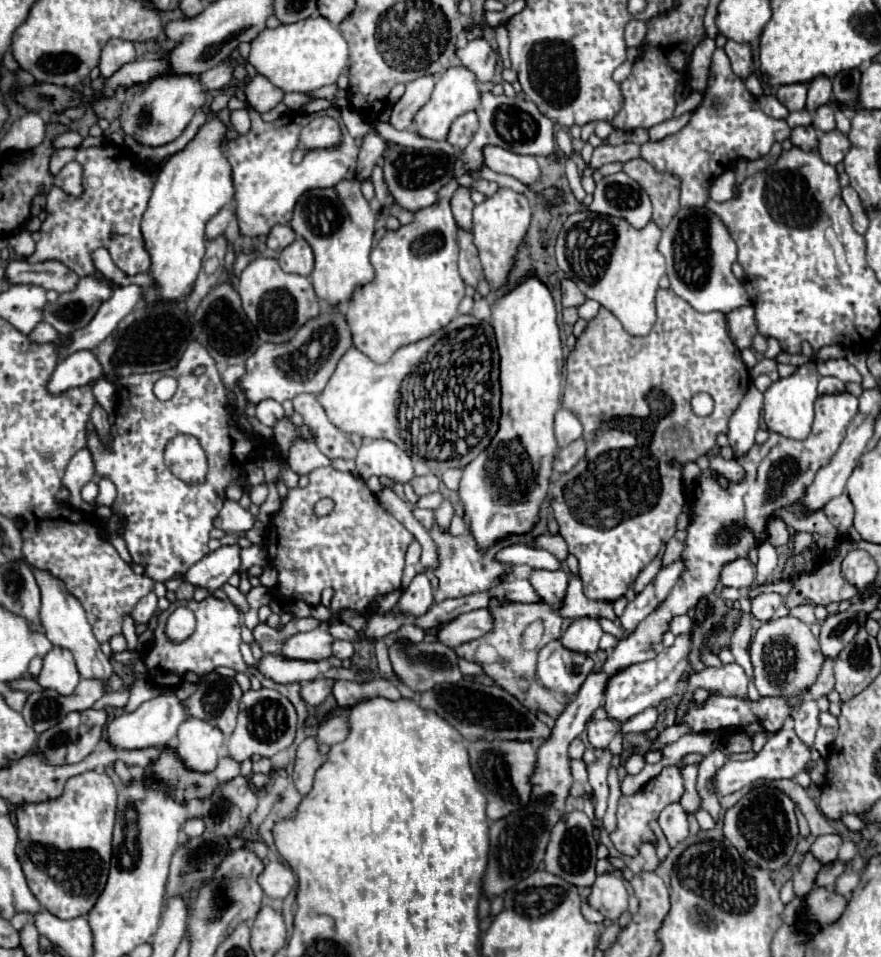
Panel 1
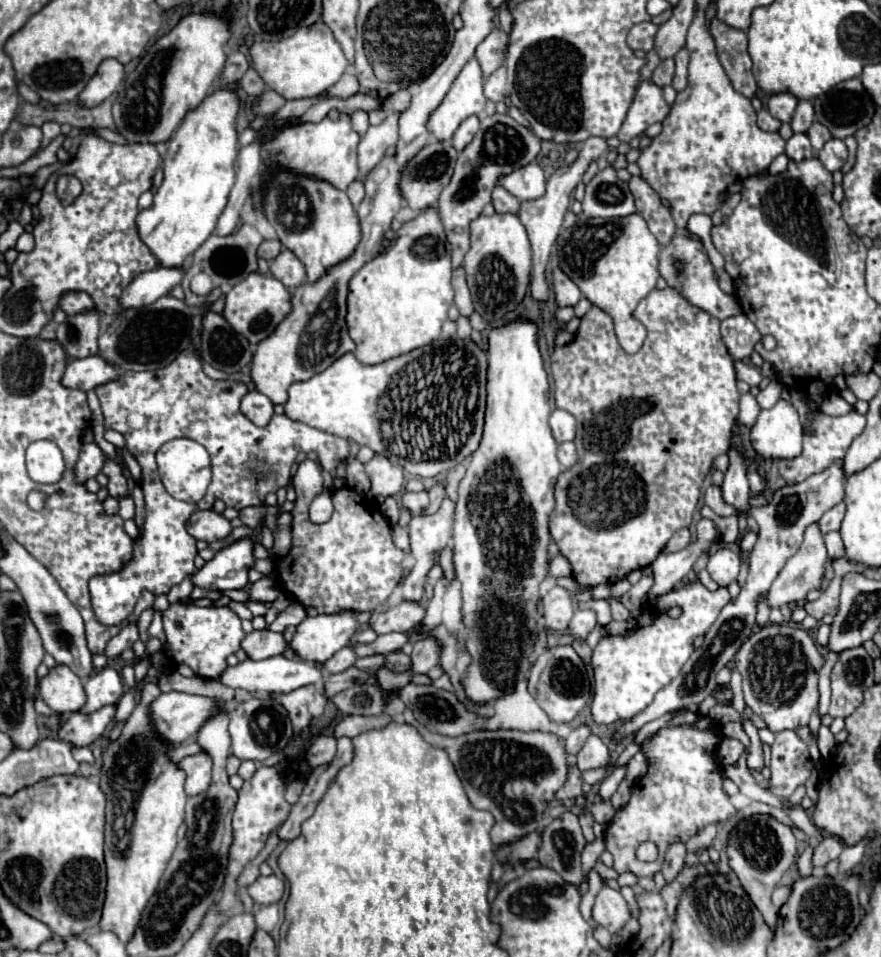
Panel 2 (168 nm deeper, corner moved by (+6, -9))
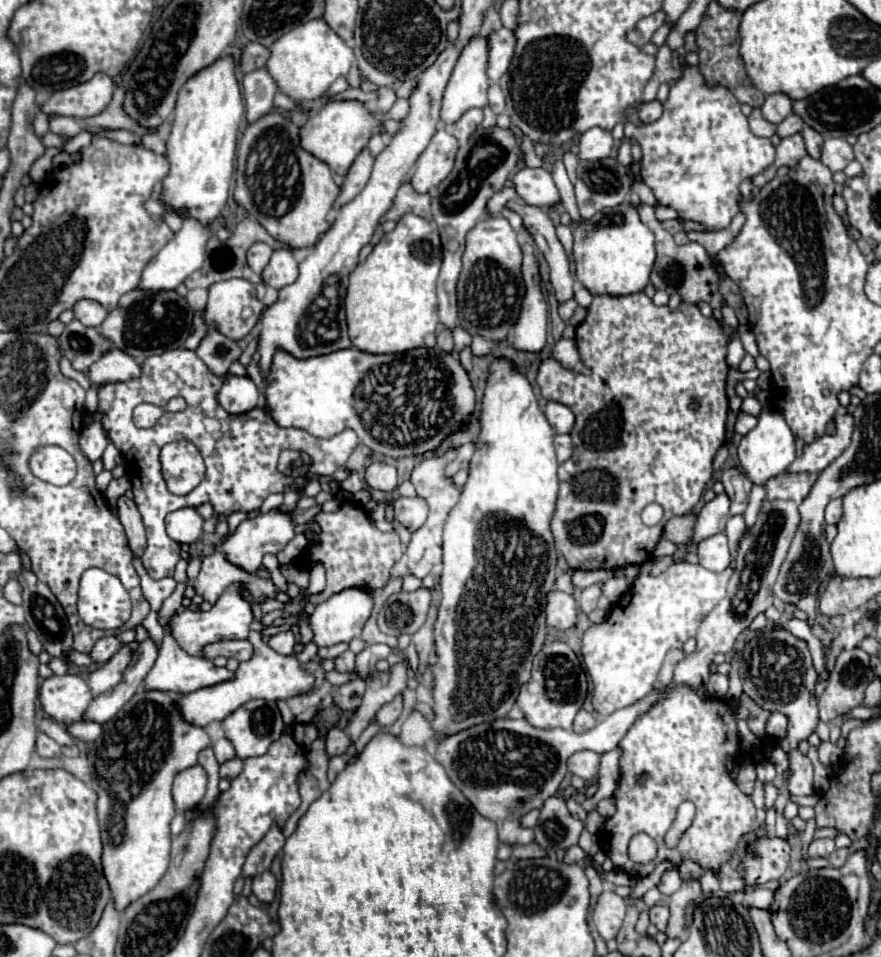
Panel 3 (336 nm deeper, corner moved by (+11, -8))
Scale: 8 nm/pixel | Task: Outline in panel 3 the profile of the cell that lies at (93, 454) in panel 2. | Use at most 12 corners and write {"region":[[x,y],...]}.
{"region":[[95,422],[81,432],[81,452],[99,460],[105,446],[105,430]]}

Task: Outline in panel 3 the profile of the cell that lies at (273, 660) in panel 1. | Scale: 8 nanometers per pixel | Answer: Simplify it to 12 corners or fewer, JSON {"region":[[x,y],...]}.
{"region":[[165,638],[147,690],[187,694],[235,678]]}

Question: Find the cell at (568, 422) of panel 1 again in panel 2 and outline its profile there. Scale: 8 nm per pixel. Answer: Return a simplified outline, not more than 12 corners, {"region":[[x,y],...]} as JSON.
{"region":[[564,409],[550,415],[554,439],[572,441],[576,419]]}

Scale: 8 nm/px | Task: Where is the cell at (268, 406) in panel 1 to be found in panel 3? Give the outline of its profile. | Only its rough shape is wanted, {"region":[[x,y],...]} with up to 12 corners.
{"region":[[229,376],[219,404],[229,414],[257,406],[259,390],[247,376]]}

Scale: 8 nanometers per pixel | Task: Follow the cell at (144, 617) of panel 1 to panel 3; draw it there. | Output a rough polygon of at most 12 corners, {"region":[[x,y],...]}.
{"region":[[105,636],[91,650],[97,664],[105,664],[123,642],[117,636]]}

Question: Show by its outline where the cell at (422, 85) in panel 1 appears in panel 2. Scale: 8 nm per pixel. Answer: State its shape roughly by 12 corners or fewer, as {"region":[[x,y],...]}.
{"region":[[398,113],[370,127],[358,145],[366,177],[398,141]]}

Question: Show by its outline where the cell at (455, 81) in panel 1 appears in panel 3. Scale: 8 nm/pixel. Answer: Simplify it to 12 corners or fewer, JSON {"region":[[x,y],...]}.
{"region":[[487,40],[461,52],[443,94],[441,120],[487,106]]}

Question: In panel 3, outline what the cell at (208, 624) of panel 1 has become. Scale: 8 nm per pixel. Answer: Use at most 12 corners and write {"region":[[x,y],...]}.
{"region":[[231,586],[207,612],[183,610],[169,626],[191,656],[219,640],[243,640],[249,602]]}

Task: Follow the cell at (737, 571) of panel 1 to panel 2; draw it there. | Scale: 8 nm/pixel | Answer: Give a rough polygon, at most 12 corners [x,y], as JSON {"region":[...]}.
{"region":[[720,547],[710,555],[708,573],[718,585],[738,577],[740,559]]}

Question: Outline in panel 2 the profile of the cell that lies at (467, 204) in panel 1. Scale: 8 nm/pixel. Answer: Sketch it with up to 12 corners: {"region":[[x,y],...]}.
{"region":[[510,115],[480,119],[440,193],[452,269],[500,175],[540,153]]}

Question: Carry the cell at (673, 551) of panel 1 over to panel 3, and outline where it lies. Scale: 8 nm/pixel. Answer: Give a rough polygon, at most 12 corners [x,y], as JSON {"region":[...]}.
{"region":[[695,516],[671,518],[663,528],[663,538],[685,544],[691,538]]}

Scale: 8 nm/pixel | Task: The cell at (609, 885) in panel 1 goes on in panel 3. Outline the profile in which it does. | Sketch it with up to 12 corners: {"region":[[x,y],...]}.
{"region":[[601,892],[591,920],[605,940],[615,938],[625,918],[625,900]]}

